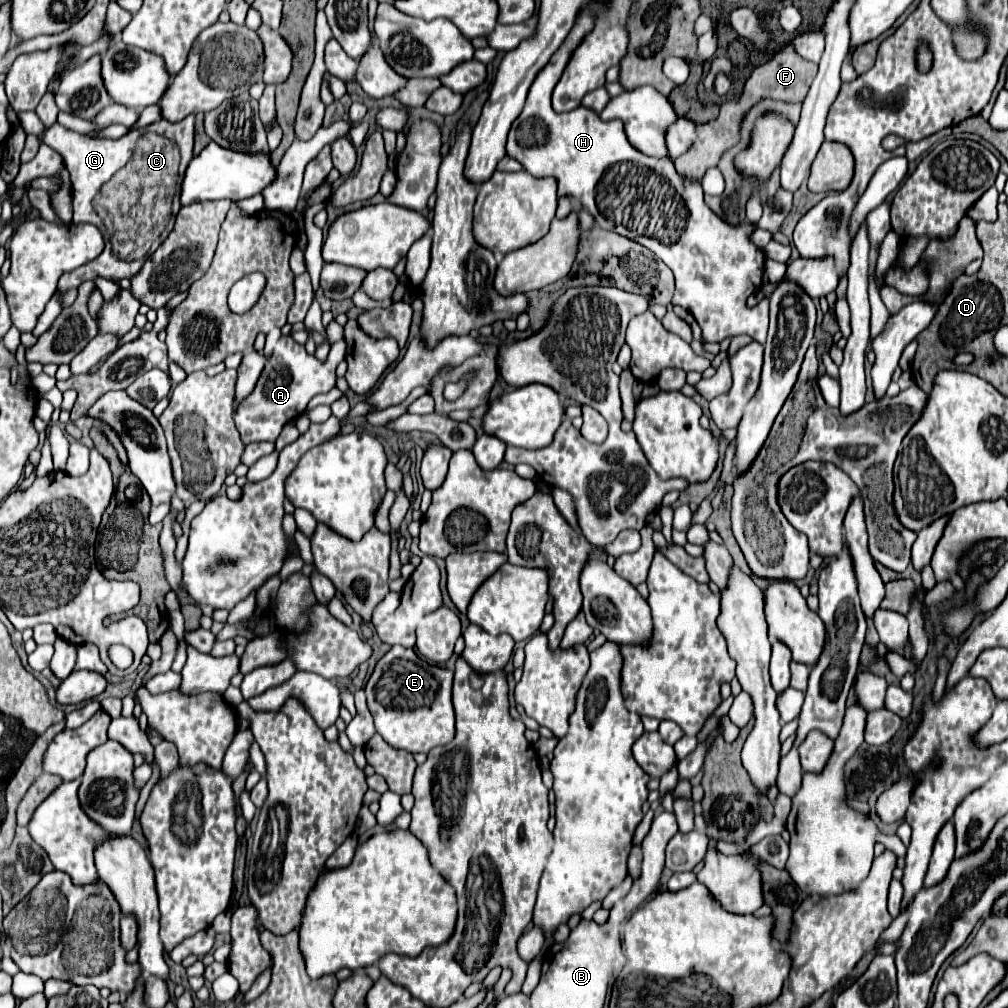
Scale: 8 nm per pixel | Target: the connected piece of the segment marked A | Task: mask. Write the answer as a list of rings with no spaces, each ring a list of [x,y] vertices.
[[[282,336],[274,348],[272,358],[266,362],[262,370],[254,394],[250,394],[250,398],[246,398],[246,402],[242,402],[234,412],[234,422],[242,436],[242,442],[274,442],[282,426],[288,420],[298,418],[316,394],[324,394],[334,388],[336,368],[338,362],[345,360],[346,352],[346,342],[343,339],[339,340],[331,346],[328,360],[322,364],[320,360],[316,360],[316,356],[310,356],[306,348],[300,346],[292,336]]]

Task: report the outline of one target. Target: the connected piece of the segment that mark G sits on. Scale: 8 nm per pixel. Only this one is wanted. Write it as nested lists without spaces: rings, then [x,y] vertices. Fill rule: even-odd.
[[[32,110],[18,112],[18,120],[20,120],[20,126],[24,128],[26,134],[42,136],[44,144],[48,144],[50,148],[54,148],[56,152],[62,154],[64,166],[70,172],[70,182],[72,182],[72,208],[74,208],[72,222],[78,224],[78,222],[96,220],[96,224],[100,224],[100,218],[98,218],[98,214],[94,214],[94,208],[92,208],[94,194],[100,190],[100,186],[104,182],[108,182],[130,160],[130,154],[132,154],[138,138],[149,128],[131,128],[128,134],[124,134],[124,136],[116,138],[116,140],[92,140],[92,138],[88,138],[84,134],[66,130],[66,128],[62,128],[58,124],[50,126],[50,130],[42,130],[42,122],[38,122],[38,116]]]

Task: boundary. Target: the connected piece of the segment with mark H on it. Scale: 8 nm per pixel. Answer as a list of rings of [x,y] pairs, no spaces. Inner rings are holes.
[[[590,6],[582,8],[568,38],[554,52],[550,62],[538,72],[538,76],[528,92],[526,106],[510,128],[506,150],[508,150],[508,156],[516,158],[524,166],[524,170],[530,172],[534,178],[554,176],[558,180],[558,196],[576,198],[594,216],[598,228],[612,230],[612,232],[618,232],[620,236],[632,238],[632,240],[640,242],[644,248],[658,246],[658,258],[662,258],[662,242],[654,242],[654,238],[642,238],[642,234],[630,234],[630,230],[626,230],[626,226],[614,226],[614,222],[606,222],[606,218],[602,218],[602,214],[596,208],[596,200],[594,200],[596,184],[600,182],[604,172],[610,166],[614,166],[616,162],[634,162],[636,170],[658,170],[658,174],[666,176],[666,182],[670,182],[670,186],[674,186],[674,190],[678,190],[678,194],[682,194],[682,202],[686,202],[686,206],[690,206],[690,210],[694,210],[694,194],[702,194],[700,184],[698,182],[690,184],[686,178],[680,178],[676,170],[668,172],[666,166],[662,166],[664,160],[650,158],[650,156],[638,152],[628,142],[621,120],[602,121],[596,112],[582,105],[570,112],[556,113],[552,110],[553,89],[570,60],[570,54],[576,50],[576,46],[582,42],[582,38],[594,28],[594,20],[596,20],[596,16],[594,16],[592,8]]]

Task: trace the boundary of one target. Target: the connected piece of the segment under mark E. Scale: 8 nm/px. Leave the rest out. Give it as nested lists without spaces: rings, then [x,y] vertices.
[[[392,646],[376,664],[372,676],[366,682],[366,702],[368,710],[374,718],[376,732],[394,748],[408,752],[428,752],[434,746],[442,746],[450,742],[454,736],[454,706],[452,706],[452,672],[440,666],[432,666],[426,660],[418,658],[418,654],[410,648]]]

